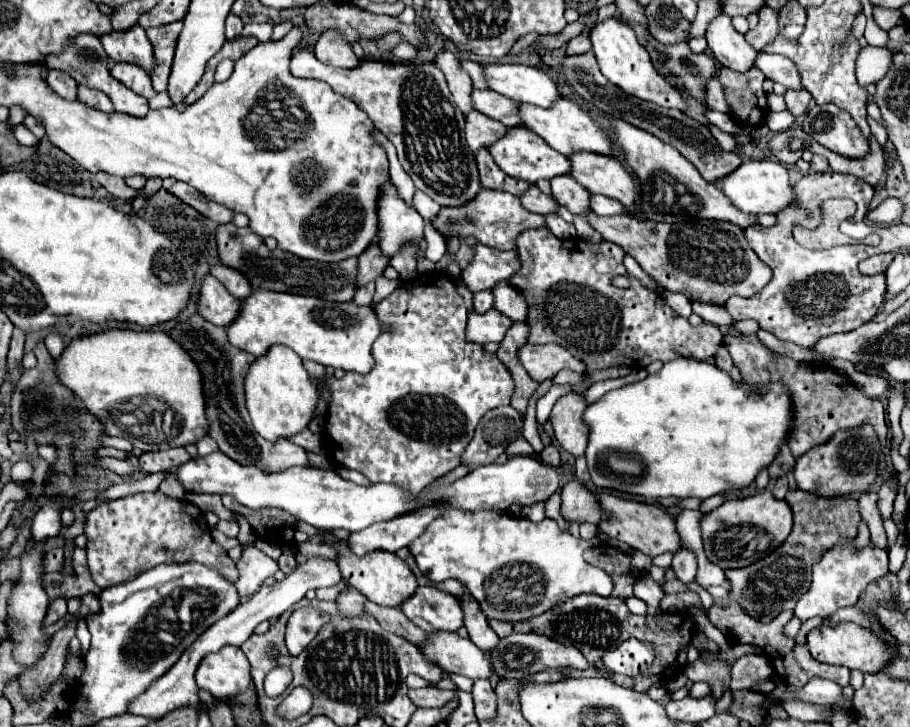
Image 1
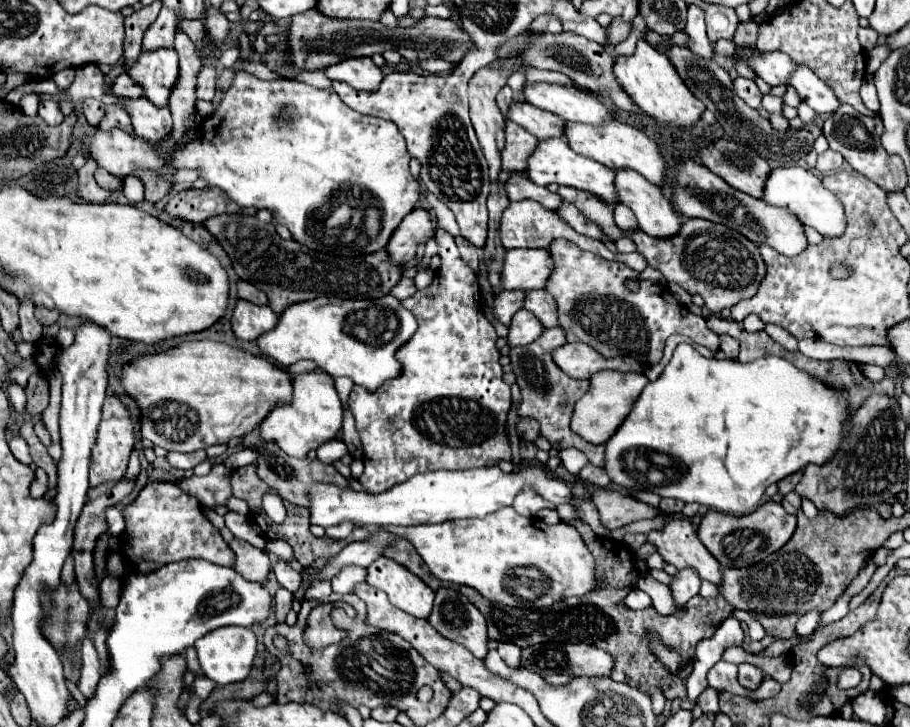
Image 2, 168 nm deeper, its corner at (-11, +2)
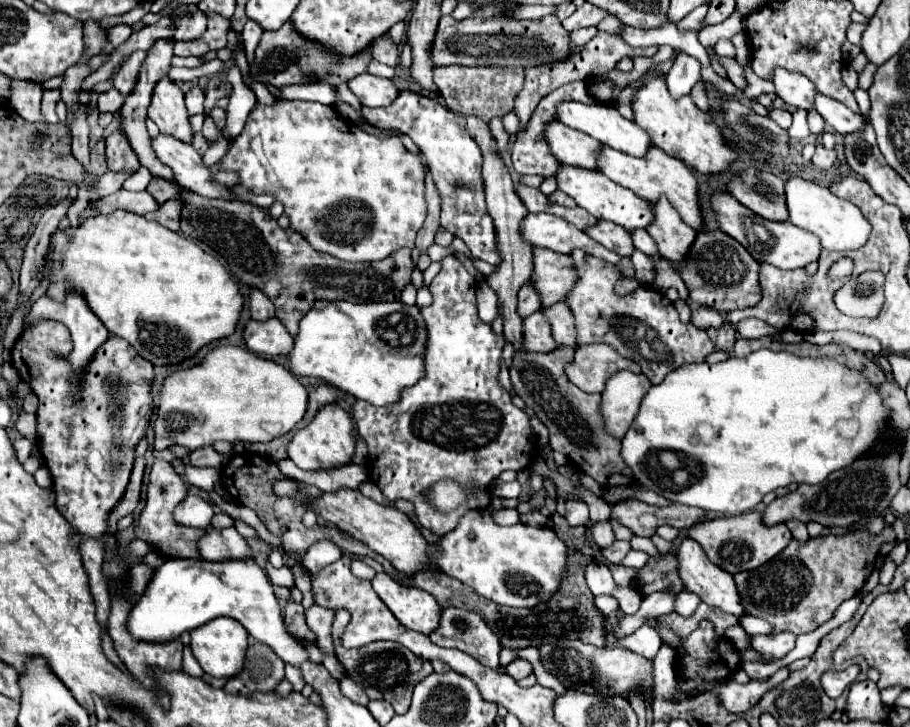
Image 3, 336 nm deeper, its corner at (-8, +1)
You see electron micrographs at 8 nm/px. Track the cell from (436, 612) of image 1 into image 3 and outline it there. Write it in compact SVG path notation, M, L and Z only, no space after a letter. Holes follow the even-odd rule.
M444 608L440 614L440 626L430 634L436 646L458 648L488 668L498 668L500 642L486 622L464 608Z

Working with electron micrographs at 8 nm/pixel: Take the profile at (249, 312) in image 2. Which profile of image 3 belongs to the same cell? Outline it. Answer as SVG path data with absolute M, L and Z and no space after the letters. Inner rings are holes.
M268 318L266 322L248 320L242 338L248 350L254 354L276 356L276 354L288 354L292 348L292 336L282 326L282 322L278 322L278 318Z

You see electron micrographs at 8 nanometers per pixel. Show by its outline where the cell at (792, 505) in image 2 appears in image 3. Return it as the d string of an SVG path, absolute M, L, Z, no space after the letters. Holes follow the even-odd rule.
M790 520L790 522L786 522L786 526L790 526L790 532L792 532L792 536L794 538L798 538L800 542L804 542L804 540L808 540L808 532L806 532L806 526L802 524L802 522L798 522L798 520Z

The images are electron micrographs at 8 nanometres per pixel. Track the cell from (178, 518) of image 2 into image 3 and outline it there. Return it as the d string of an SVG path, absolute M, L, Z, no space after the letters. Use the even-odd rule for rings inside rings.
M156 460L150 472L150 482L148 482L148 498L146 506L140 514L140 518L134 522L134 532L138 538L148 542L152 550L156 550L164 558L200 558L198 552L198 540L206 530L202 528L190 528L174 520L174 508L188 496L184 480L174 472L170 462Z

